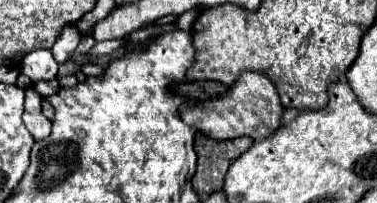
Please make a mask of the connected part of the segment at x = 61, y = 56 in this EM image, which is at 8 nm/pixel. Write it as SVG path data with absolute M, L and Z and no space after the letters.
M74 25L66 27L66 29L62 31L62 35L60 35L60 39L58 39L58 41L54 43L54 47L52 47L54 59L56 59L58 63L66 63L66 61L72 57L74 49L78 47L78 43L80 43L78 29L76 29Z

